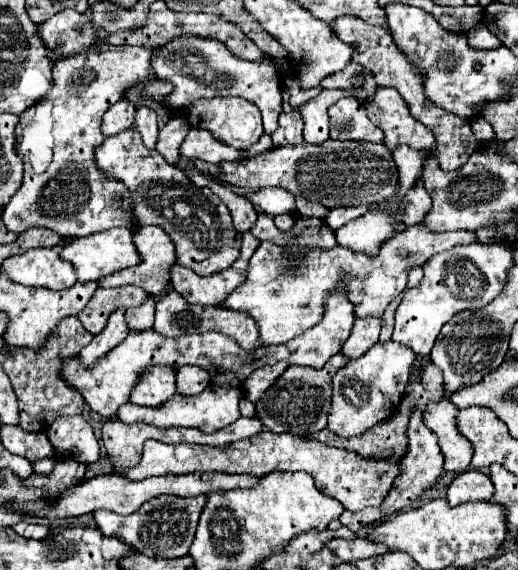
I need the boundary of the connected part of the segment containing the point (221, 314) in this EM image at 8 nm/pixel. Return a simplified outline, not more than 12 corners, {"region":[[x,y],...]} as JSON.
{"region":[[169,290],[155,330],[177,338],[221,332],[245,350],[261,348],[249,314],[223,306],[191,306]]}

